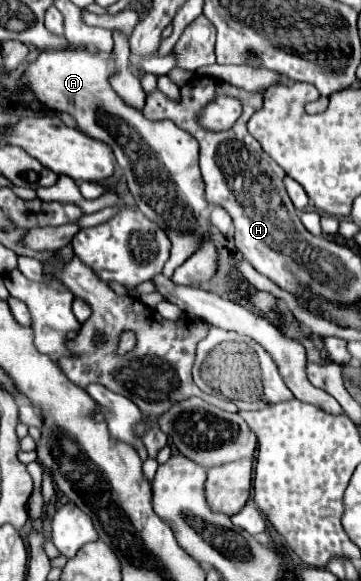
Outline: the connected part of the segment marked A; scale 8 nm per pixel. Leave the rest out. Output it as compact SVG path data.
M75 47L75 49L65 49L65 51L45 49L45 51L41 51L41 55L37 57L35 63L27 65L23 77L29 85L29 91L39 101L43 101L49 109L73 115L81 131L85 131L93 139L107 143L113 149L115 159L117 159L119 167L123 169L129 191L131 191L139 211L145 217L149 217L151 221L155 221L157 225L161 225L161 229L165 229L165 233L169 235L169 239L173 243L171 257L163 267L163 275L167 279L171 279L173 271L183 261L187 261L187 257L191 253L195 253L195 249L201 245L203 237L207 235L207 227L209 227L209 219L203 217L203 209L207 207L207 201L203 197L203 181L201 181L201 173L199 173L199 143L189 133L185 133L183 129L173 125L171 121L149 121L143 117L141 111L123 103L123 99L117 97L117 93L111 89L111 85L107 81L113 71L115 71L115 65L111 59L105 59L87 47Z

